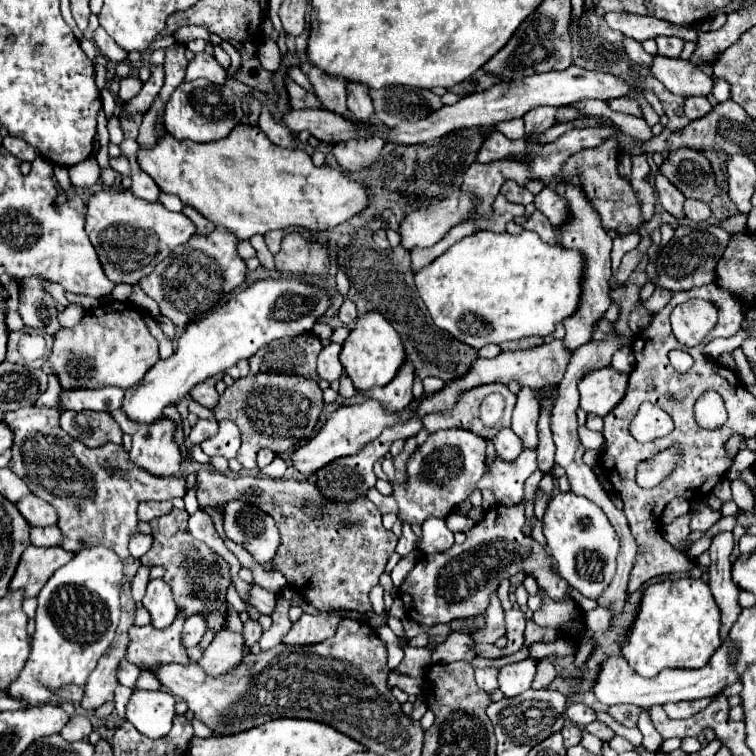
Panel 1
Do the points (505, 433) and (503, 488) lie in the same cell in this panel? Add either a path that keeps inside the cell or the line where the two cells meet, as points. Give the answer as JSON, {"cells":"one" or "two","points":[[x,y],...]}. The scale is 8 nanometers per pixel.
{"cells":"two","points":[[497,457],[501,458],[501,461],[507,463],[514,463],[520,457],[520,454],[523,452],[523,449]]}

